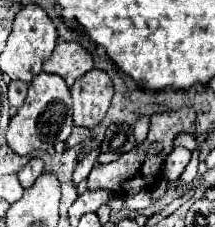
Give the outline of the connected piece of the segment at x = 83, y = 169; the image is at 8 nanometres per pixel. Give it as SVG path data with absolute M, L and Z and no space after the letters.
M95 148L95 150L91 150L89 154L85 154L83 160L79 160L79 164L77 164L77 168L75 168L75 174L73 174L73 182L79 184L81 180L85 180L85 178L89 176L91 168L93 168L95 162L97 162L97 156L99 156L99 150Z

